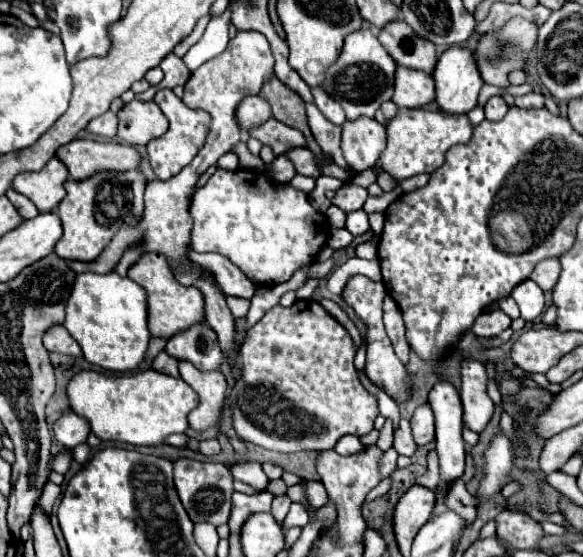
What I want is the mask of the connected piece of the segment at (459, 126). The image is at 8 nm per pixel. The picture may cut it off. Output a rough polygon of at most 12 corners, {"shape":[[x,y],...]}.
{"shape":[[398,108],[380,166],[396,188],[369,196],[384,212],[400,182],[432,174],[454,144],[472,138],[466,114]]}

